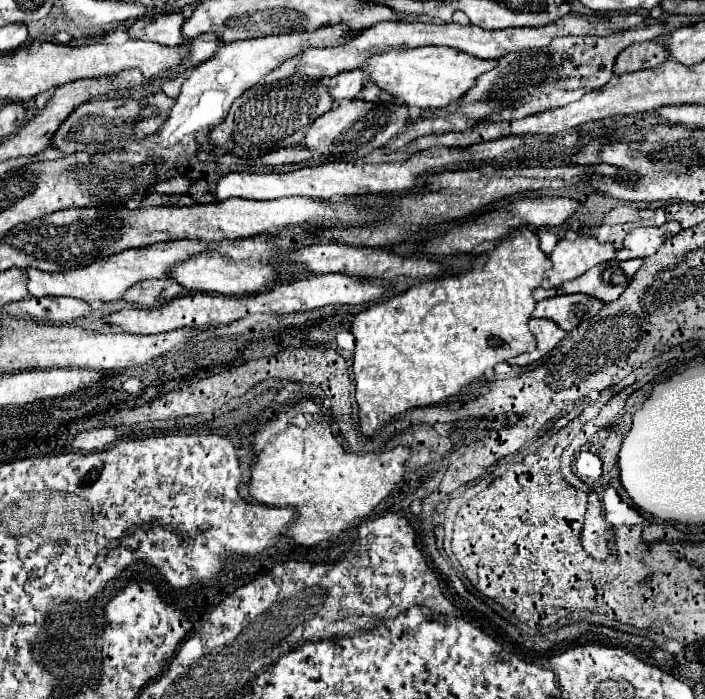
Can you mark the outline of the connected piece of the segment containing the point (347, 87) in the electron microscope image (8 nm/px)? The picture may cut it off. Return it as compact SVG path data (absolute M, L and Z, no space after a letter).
M361 69L343 71L341 75L331 77L329 91L331 91L335 101L339 101L339 99L355 99L363 89L363 81L365 81L365 73Z

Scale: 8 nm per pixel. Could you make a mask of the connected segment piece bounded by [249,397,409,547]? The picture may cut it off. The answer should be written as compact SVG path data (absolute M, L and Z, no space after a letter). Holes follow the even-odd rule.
M301 397L295 405L291 405L291 407L285 407L285 409L281 409L281 411L277 411L257 433L255 433L255 439L253 439L253 449L255 449L255 455L257 455L257 459L255 459L255 463L251 465L251 479L249 479L249 495L255 499L255 501L259 501L259 503L263 503L263 505L273 505L273 507L293 507L293 509L297 509L297 521L295 521L295 525L291 525L289 527L289 531L287 531L287 535L295 541L295 543L299 543L299 545L307 545L307 547L311 547L311 545L317 545L317 543L321 543L321 541L331 541L331 539L335 539L339 533L343 533L355 519L361 519L361 517L367 517L391 491L393 491L393 487L395 487L395 483L399 483L401 481L401 477L403 477L403 463L407 461L407 457L409 457L409 447L395 447L395 449L391 449L391 451L385 451L385 453L365 453L365 455L355 455L355 453L347 453L347 451L343 451L343 447L341 447L341 443L331 435L331 429L329 429L329 421L325 419L325 415L315 415L313 413L313 397ZM351 477L361 477L361 483L359 481L355 481L355 485L353 485L353 481L351 481Z

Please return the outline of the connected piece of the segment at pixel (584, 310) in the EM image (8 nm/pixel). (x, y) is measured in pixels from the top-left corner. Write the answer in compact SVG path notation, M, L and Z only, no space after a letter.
M561 295L537 303L533 317L555 321L563 331L573 331L583 319L593 317L603 303L589 295Z

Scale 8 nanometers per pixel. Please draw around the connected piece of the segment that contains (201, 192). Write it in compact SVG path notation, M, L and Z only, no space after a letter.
M205 179L195 181L195 183L189 187L189 195L191 195L197 203L213 203L213 201L215 201L215 195L209 191L209 185L207 185Z

